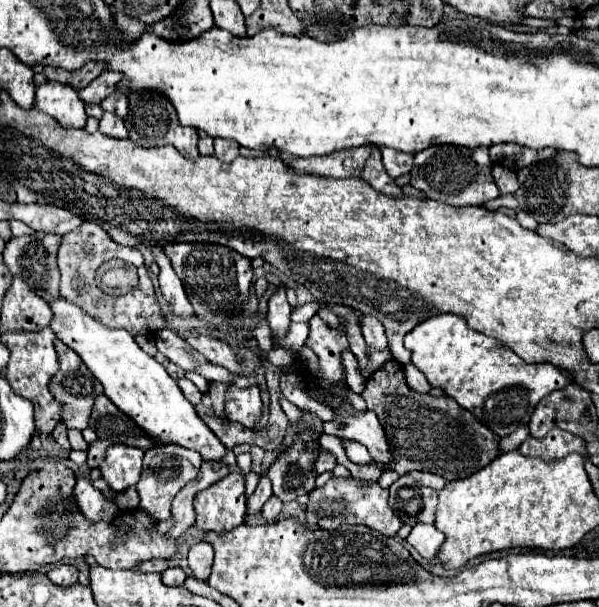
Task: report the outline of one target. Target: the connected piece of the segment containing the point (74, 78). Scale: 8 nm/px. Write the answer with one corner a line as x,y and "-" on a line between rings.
88,62
84,64
84,68
76,70
76,72
66,72
66,70
60,70
60,68
52,68
52,66
46,66
44,68
44,76
48,80
54,80
54,82
60,82
60,84
68,84
76,90
88,86
96,76
102,74
106,66
100,64
100,62

